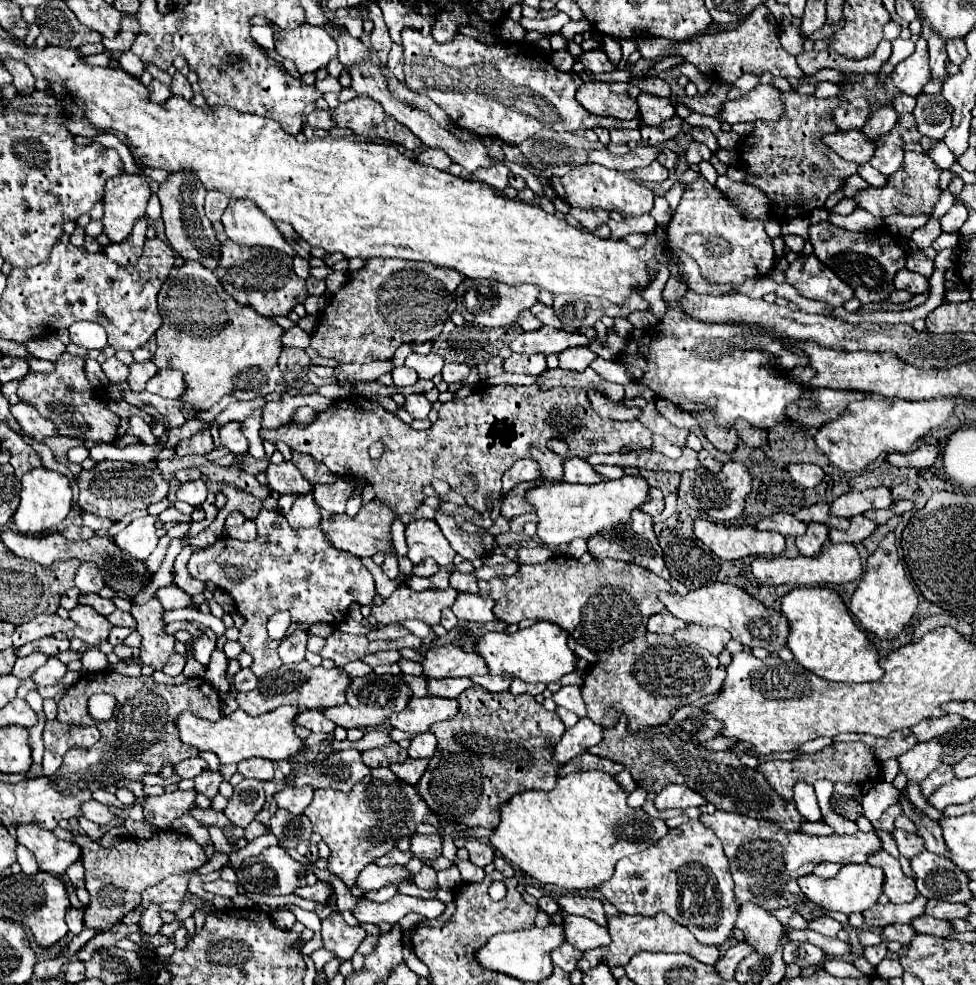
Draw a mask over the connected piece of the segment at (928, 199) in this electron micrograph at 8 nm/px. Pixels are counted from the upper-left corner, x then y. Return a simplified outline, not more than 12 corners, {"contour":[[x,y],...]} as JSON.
{"contour":[[908,151],[884,187],[852,197],[878,217],[930,213],[940,195],[938,169]]}

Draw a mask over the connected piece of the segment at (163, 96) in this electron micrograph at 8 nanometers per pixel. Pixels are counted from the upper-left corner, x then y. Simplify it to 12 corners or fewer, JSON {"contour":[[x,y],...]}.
{"contour":[[152,79],[148,95],[152,103],[162,103],[172,95],[166,85]]}

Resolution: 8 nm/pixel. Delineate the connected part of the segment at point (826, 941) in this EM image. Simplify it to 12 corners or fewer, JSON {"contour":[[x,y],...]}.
{"contour":[[786,927],[786,937],[820,947],[828,957],[848,957],[850,945],[812,929]]}

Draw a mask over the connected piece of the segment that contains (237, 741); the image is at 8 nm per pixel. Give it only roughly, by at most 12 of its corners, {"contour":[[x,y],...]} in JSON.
{"contour":[[238,709],[218,721],[184,711],[182,743],[222,765],[250,757],[288,761],[302,753],[298,709],[258,717]]}

